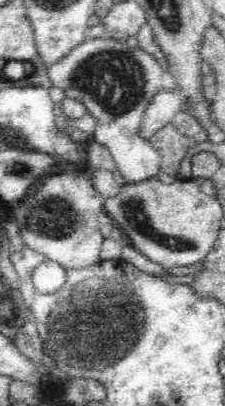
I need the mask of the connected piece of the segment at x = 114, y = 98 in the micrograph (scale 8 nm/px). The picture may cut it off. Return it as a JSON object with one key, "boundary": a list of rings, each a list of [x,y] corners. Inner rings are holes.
{"boundary":[[[95,38],[89,42],[79,44],[73,48],[65,58],[49,66],[49,78],[55,88],[61,88],[65,92],[65,98],[71,98],[79,102],[87,114],[91,114],[95,122],[95,142],[109,146],[109,152],[113,154],[113,160],[117,162],[117,170],[123,174],[123,180],[131,184],[139,184],[143,180],[149,180],[157,174],[161,168],[161,154],[159,150],[143,138],[141,126],[143,126],[143,114],[145,108],[153,102],[153,98],[163,90],[163,66],[159,60],[147,52],[143,52],[139,46],[129,46],[125,40],[113,40],[113,38]]]}

